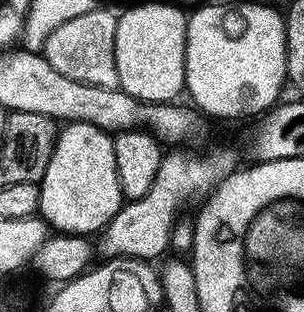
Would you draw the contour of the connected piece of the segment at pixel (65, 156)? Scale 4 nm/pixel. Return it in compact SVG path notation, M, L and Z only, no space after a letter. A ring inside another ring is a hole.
M85 122L64 123L59 129L53 158L49 158L49 170L45 170L38 186L38 215L46 220L56 233L85 237L90 237L91 232L102 233L108 222L119 213L125 203L123 191L117 178L117 158L115 157L115 141L112 133L103 132L97 126Z

